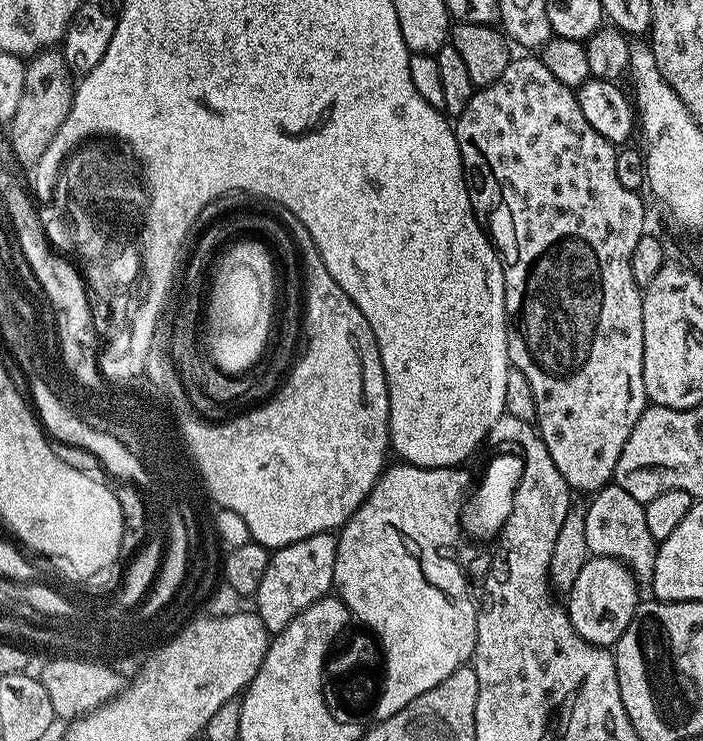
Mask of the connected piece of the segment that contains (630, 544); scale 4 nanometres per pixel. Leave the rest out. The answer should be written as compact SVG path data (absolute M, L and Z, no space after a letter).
M615 484L603 486L591 499L592 504L585 509L586 544L591 555L610 557L626 564L635 581L641 587L652 583L658 542L647 529L644 505Z

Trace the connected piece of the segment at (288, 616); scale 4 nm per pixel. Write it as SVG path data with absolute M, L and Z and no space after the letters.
M319 532L269 555L266 574L262 574L254 597L254 611L269 634L281 632L296 615L333 591L336 541L332 532Z

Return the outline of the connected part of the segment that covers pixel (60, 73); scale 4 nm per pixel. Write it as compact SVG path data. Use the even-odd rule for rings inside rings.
M48 47L35 53L24 65L24 85L22 99L14 118L10 122L12 129L6 135L11 144L15 163L34 166L42 156L42 150L49 145L58 126L62 124L72 105L73 81L68 81L70 74L64 66L64 57L55 47Z

